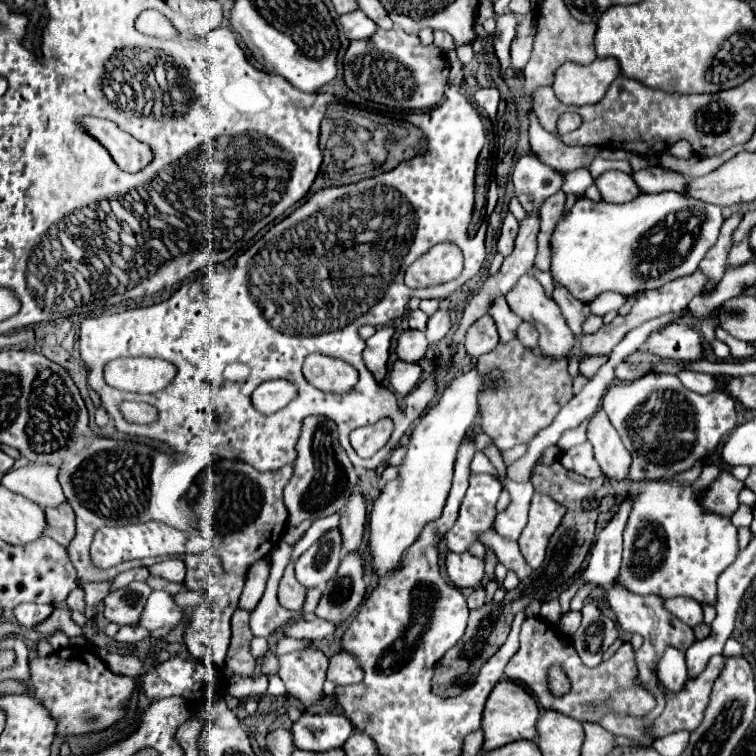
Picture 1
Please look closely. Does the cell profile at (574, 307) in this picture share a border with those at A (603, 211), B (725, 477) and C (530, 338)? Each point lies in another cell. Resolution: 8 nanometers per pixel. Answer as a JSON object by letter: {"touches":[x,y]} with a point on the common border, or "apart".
{"A":{"touches":[571,293]},"B":"apart","C":"apart"}

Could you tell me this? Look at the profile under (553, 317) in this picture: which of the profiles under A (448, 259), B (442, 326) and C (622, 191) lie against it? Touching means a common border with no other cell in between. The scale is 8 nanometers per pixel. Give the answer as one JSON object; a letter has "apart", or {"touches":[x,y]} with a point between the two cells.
{"A":"apart","B":"apart","C":"apart"}

